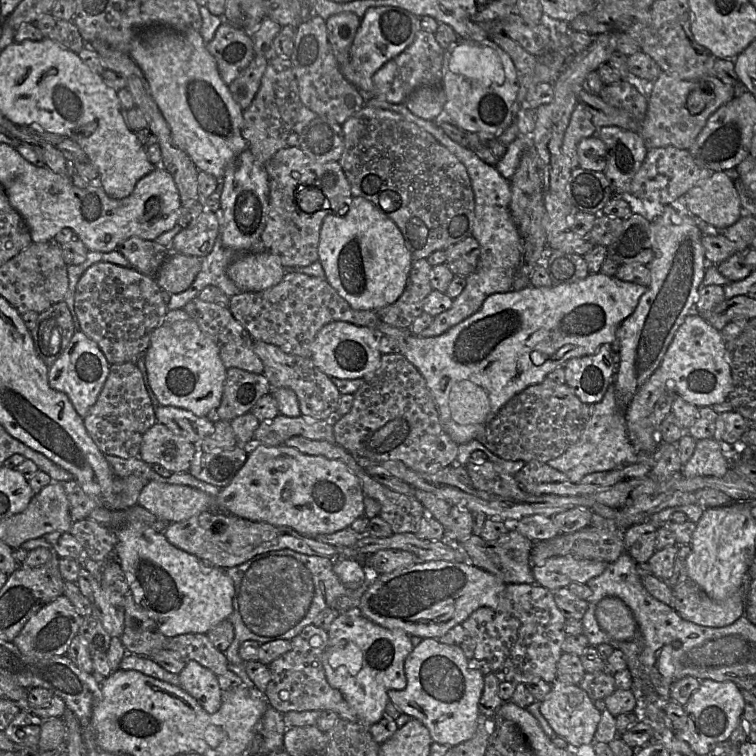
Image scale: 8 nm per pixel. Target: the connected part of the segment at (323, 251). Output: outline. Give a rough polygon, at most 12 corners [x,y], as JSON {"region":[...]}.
{"region":[[362,197],[324,217],[318,261],[355,310],[403,293],[397,225]]}

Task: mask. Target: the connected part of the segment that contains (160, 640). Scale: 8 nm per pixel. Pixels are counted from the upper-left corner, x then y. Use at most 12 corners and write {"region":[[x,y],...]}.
{"region":[[123,596],[127,652],[150,657],[167,649],[169,638]]}

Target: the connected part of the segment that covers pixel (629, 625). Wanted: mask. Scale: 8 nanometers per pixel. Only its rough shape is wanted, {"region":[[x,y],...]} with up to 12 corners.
{"region":[[617,597],[596,607],[600,627],[614,640],[638,639],[631,609]]}

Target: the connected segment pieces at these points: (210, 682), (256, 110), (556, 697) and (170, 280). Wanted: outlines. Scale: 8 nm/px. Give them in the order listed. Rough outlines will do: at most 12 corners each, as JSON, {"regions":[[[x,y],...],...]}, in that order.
{"regions":[[[196,661],[179,673],[179,687],[213,714],[222,703],[218,677]],[[267,59],[243,111],[248,149],[264,166],[288,147],[303,105],[290,59]],[[556,680],[540,711],[573,748],[592,745],[602,712]],[[173,253],[155,278],[162,290],[187,290],[201,257]]]}

